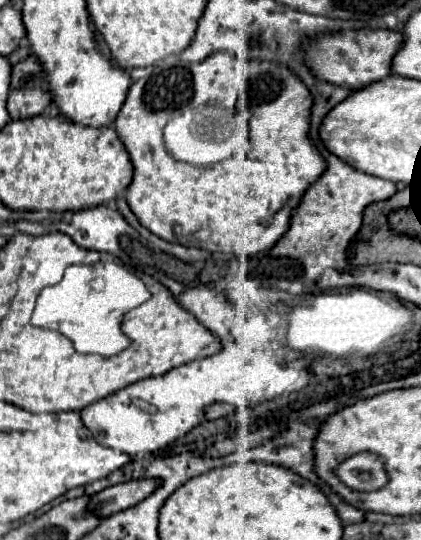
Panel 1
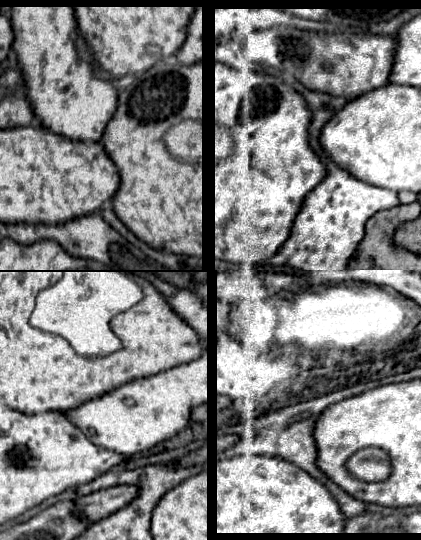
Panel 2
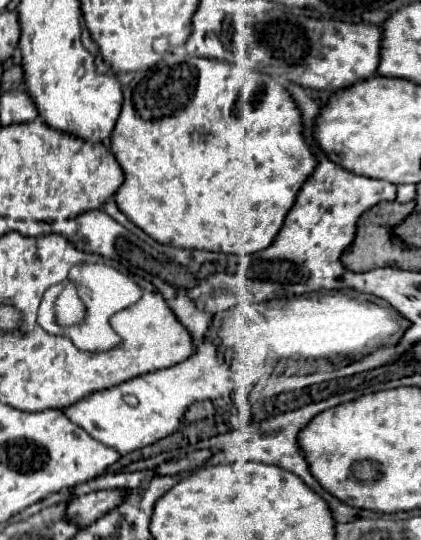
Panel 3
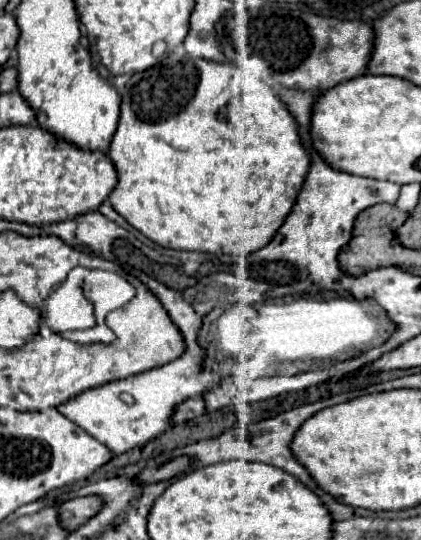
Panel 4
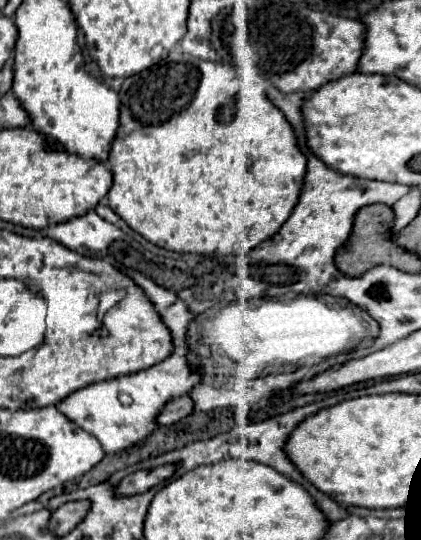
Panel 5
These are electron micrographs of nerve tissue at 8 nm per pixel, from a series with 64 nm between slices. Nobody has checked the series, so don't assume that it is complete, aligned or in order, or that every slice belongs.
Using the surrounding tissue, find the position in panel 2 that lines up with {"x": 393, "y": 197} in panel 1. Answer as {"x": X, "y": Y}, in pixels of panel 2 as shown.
{"x": 397, "y": 205}

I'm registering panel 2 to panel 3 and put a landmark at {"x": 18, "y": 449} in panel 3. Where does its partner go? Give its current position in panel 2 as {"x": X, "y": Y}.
{"x": 14, "y": 450}

